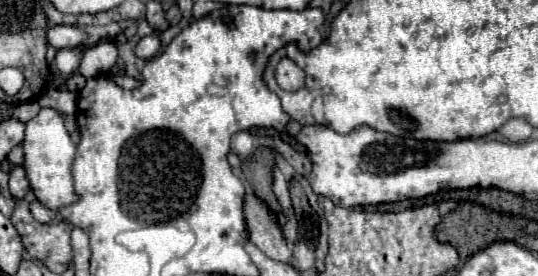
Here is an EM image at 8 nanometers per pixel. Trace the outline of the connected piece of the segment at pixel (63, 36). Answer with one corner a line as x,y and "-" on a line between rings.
54,25
46,33
48,45
52,45
56,49
80,47
86,41
86,37
88,37
86,31
82,31
80,27
70,27
70,25

